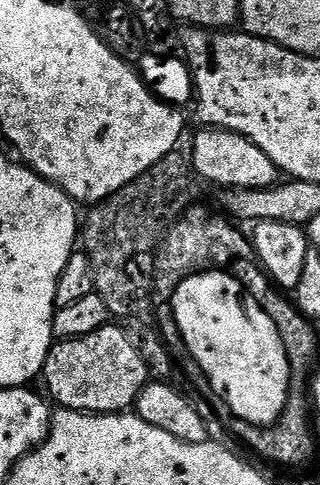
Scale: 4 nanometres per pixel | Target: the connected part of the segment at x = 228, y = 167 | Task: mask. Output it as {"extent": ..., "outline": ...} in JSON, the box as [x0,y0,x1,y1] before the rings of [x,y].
{"extent":[190,128,282,192],"outline":[[[200,128],[197,131],[192,138],[190,166],[201,183],[209,182],[212,186],[221,186],[224,192],[268,190],[277,185],[282,172],[274,164],[274,160],[270,160],[270,156],[266,156],[266,152],[258,148],[258,144],[233,130]]]}

